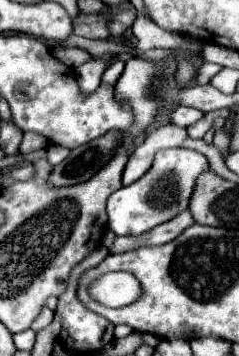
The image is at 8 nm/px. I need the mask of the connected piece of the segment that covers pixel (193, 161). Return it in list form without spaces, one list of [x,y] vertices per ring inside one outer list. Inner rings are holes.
[[[165,149],[155,155],[153,167],[133,185],[117,189],[107,201],[109,227],[115,235],[143,235],[153,227],[161,225],[161,221],[173,219],[179,211],[187,209],[189,197],[193,193],[195,179],[201,171],[209,167],[205,155],[193,149]]]

